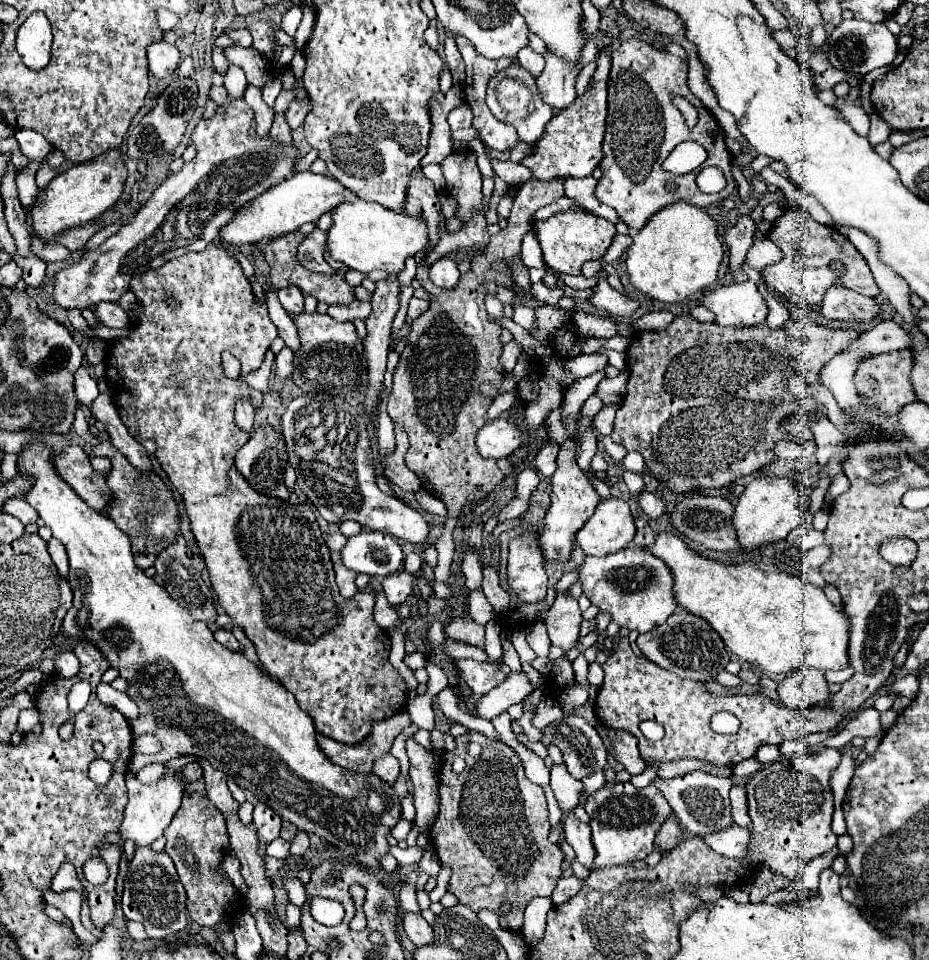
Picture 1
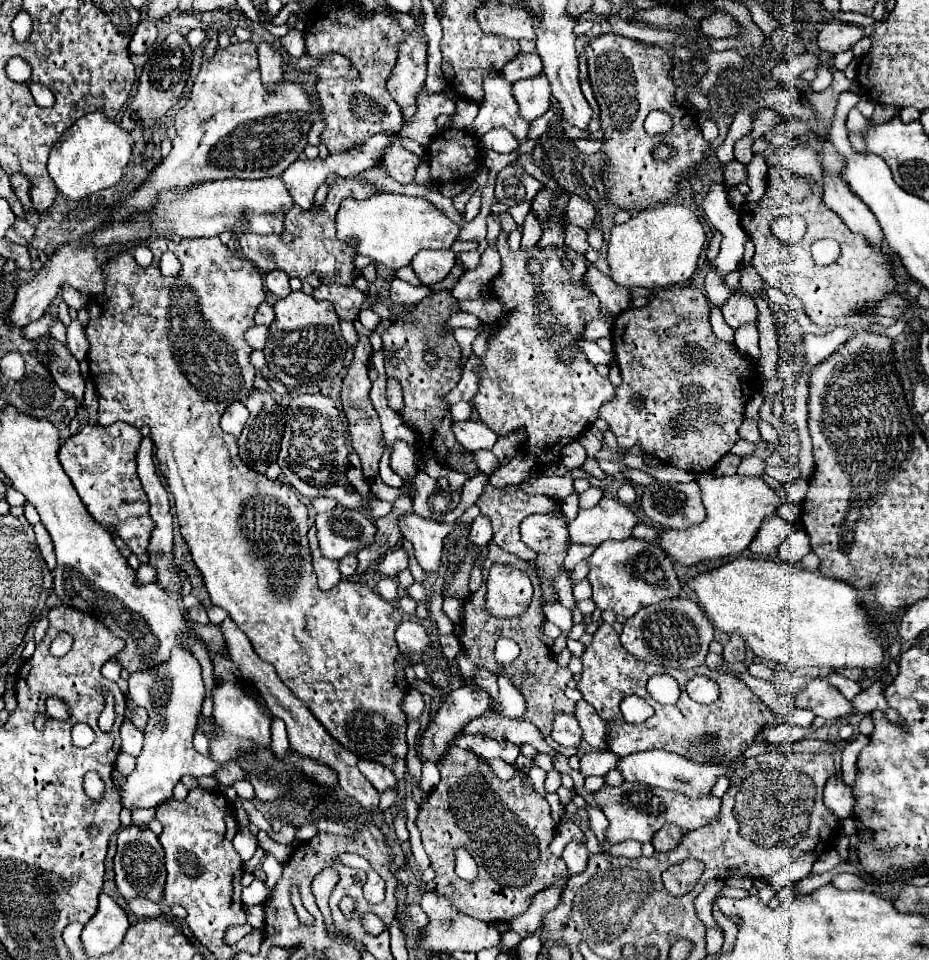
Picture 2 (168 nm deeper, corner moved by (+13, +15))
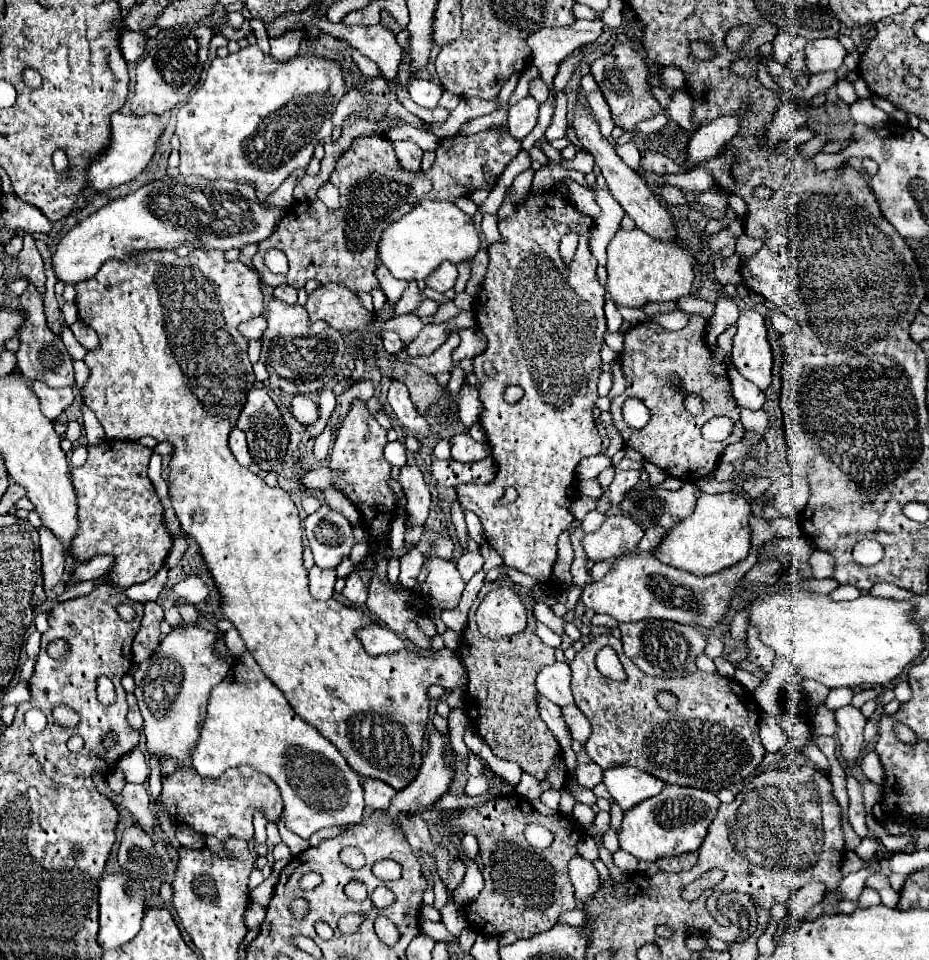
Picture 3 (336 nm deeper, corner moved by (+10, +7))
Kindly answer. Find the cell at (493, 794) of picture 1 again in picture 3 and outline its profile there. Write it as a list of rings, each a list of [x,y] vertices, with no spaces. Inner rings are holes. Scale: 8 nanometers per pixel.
[[[512,794],[510,798],[492,800],[480,808],[466,808],[458,818],[448,820],[446,826],[452,832],[474,834],[480,846],[484,888],[480,896],[464,908],[470,928],[476,932],[488,936],[514,932],[518,938],[532,938],[552,928],[560,914],[576,908],[574,888],[568,878],[568,862],[572,856],[578,856],[576,844],[584,838],[584,828],[576,820],[572,824],[572,820],[562,814],[542,816],[522,796]],[[530,822],[554,832],[554,844],[548,850],[532,850],[524,840],[524,826]]]

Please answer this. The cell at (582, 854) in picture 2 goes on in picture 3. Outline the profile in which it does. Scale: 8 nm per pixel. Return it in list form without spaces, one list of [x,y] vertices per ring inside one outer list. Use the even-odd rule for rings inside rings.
[[[572,858],[568,868],[570,868],[570,880],[576,888],[578,902],[588,904],[588,900],[592,900],[592,896],[600,888],[600,880],[598,880],[598,872],[594,864],[590,864],[584,858]]]

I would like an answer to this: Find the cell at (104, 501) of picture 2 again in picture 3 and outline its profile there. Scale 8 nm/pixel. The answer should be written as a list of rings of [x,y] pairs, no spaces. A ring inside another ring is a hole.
[[[106,440],[98,446],[88,446],[88,460],[84,466],[74,468],[70,474],[70,480],[74,484],[76,492],[76,504],[78,504],[78,534],[74,538],[74,544],[70,548],[72,558],[82,564],[92,560],[98,554],[110,554],[118,558],[120,562],[114,562],[114,566],[106,572],[108,580],[114,586],[128,588],[132,584],[140,584],[156,576],[156,572],[164,566],[164,560],[172,548],[172,536],[166,530],[164,518],[162,518],[162,504],[160,498],[148,478],[148,462],[152,456],[152,448],[146,448],[138,442],[128,440]]]

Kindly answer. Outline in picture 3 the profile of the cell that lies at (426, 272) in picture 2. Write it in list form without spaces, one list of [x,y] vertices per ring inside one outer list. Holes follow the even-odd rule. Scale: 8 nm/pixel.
[[[444,262],[444,264],[440,264],[440,266],[436,268],[436,272],[432,272],[424,282],[426,282],[428,288],[432,288],[432,290],[436,290],[436,292],[446,292],[446,290],[454,288],[456,278],[458,278],[456,266]]]

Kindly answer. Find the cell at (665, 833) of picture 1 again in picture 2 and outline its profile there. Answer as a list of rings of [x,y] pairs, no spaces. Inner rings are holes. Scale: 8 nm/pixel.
[[[665,824],[653,836],[653,846],[657,852],[667,852],[667,850],[675,848],[679,844],[679,840],[681,840],[681,828],[677,828],[673,824]]]

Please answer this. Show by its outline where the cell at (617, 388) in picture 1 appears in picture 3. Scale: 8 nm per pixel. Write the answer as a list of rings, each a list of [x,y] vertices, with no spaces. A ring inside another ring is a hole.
[[[532,188],[528,190],[528,194],[518,202],[514,204],[514,212],[512,216],[506,216],[504,220],[498,222],[498,230],[500,230],[500,240],[494,242],[490,248],[488,248],[488,254],[490,254],[490,266],[488,266],[488,272],[486,272],[486,280],[482,284],[482,292],[480,296],[476,298],[474,302],[474,314],[476,314],[476,322],[478,322],[478,328],[482,330],[482,334],[486,336],[486,350],[482,354],[478,354],[474,358],[474,370],[476,370],[476,376],[478,380],[482,382],[482,388],[480,388],[480,400],[484,404],[484,412],[480,416],[480,424],[486,432],[486,438],[488,438],[488,444],[490,444],[490,450],[492,450],[492,458],[496,462],[496,478],[490,482],[490,484],[460,484],[456,488],[458,492],[458,500],[462,504],[464,510],[472,510],[482,526],[484,526],[484,532],[486,532],[486,540],[488,544],[504,558],[504,566],[506,568],[516,568],[518,572],[524,572],[528,576],[532,576],[536,582],[540,584],[546,584],[552,580],[552,566],[556,562],[556,540],[560,536],[560,532],[564,532],[574,516],[570,512],[570,506],[574,502],[574,498],[578,496],[578,486],[576,486],[576,466],[582,458],[586,456],[594,456],[594,454],[600,454],[600,434],[596,430],[596,422],[592,418],[592,408],[596,406],[596,400],[598,400],[598,390],[596,390],[596,384],[598,384],[598,378],[602,374],[602,360],[600,360],[600,348],[604,344],[604,332],[606,332],[606,318],[604,318],[604,288],[598,284],[598,278],[596,278],[596,258],[590,254],[590,246],[588,246],[588,238],[590,238],[590,228],[592,228],[592,218],[578,212],[574,208],[574,204],[570,204],[570,200],[556,188],[550,188],[550,190],[544,190],[544,192],[534,192]],[[572,228],[580,228],[580,242],[578,242],[578,248],[576,248],[576,254],[572,256],[570,264],[566,264],[560,256],[560,240],[566,232],[570,232]],[[484,362],[492,362],[496,374],[494,376],[488,376],[484,372]],[[508,384],[518,384],[524,388],[524,398],[518,402],[518,404],[506,404],[504,402],[504,388]],[[512,486],[516,488],[518,492],[518,498],[510,504],[498,504],[498,500],[504,496],[506,488]]]

